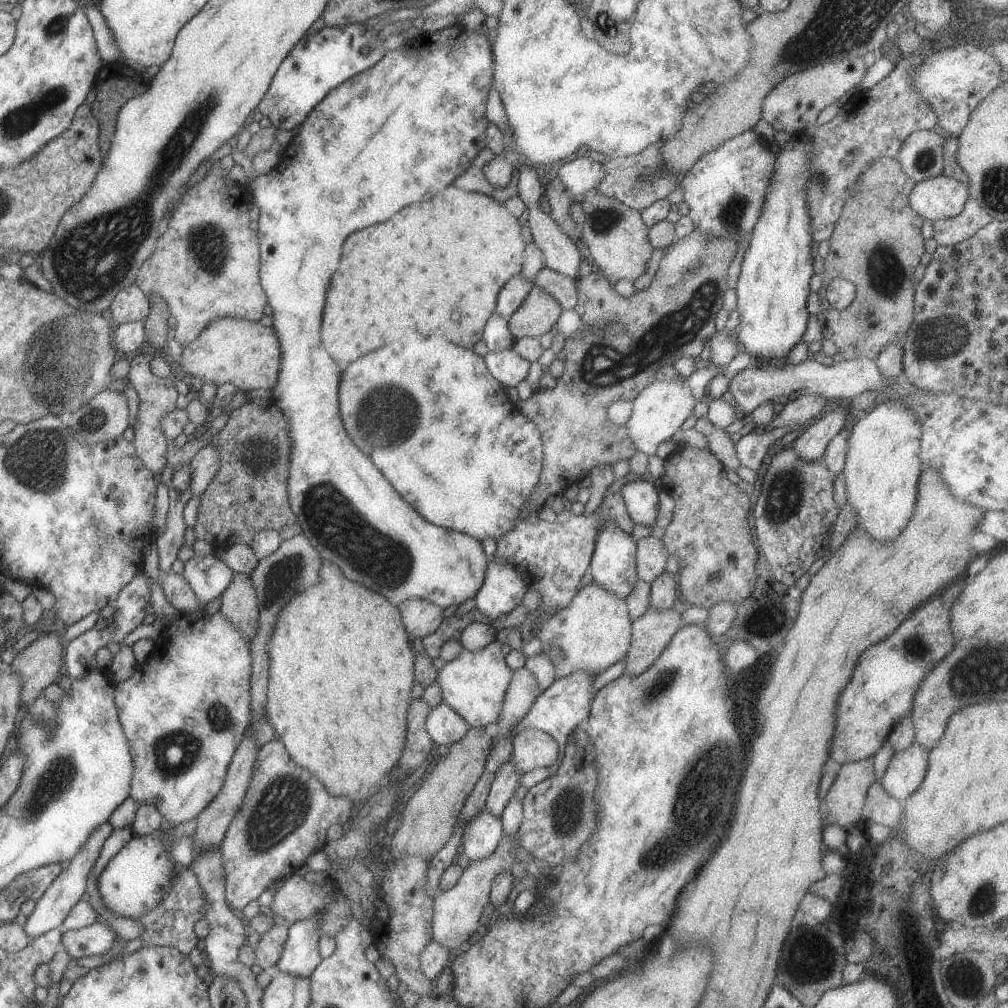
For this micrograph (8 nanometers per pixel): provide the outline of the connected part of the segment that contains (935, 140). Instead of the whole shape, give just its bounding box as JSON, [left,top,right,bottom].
[896,129,945,182]

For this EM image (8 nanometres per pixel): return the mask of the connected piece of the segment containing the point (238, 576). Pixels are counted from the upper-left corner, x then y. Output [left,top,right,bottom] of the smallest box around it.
[220,573,259,642]

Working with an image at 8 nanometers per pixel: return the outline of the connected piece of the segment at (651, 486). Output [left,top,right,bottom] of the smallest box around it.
[620,476,659,526]

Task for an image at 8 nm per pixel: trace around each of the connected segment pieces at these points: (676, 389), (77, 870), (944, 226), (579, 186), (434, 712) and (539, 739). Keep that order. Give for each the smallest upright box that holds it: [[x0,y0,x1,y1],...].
[[626,379,697,456],[23,821,114,942],[933,197,993,246],[556,157,606,200],[426,702,470,747],[512,729,561,774]]

